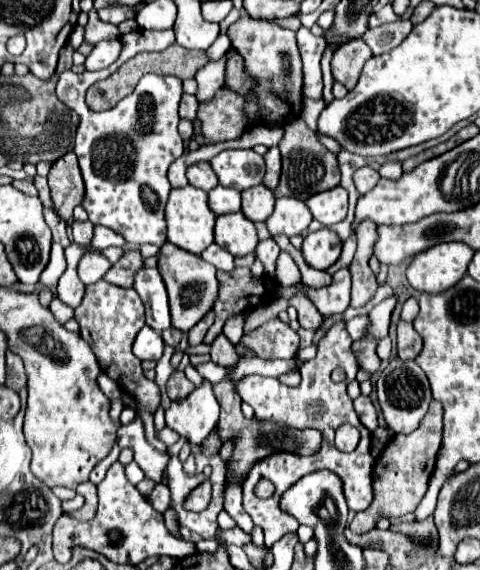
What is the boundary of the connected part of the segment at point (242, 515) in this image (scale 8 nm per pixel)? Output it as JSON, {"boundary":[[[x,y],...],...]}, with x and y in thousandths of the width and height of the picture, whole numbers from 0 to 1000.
{"boundary":[[[479,851],[475,858],[471,858],[471,865],[467,865],[467,896],[496,918],[496,925],[508,932],[508,935],[517,935],[517,939],[525,939],[525,928],[529,928],[529,918],[525,918],[525,911],[517,907],[517,900],[508,896],[508,889],[504,889],[504,854],[500,851]]]}

